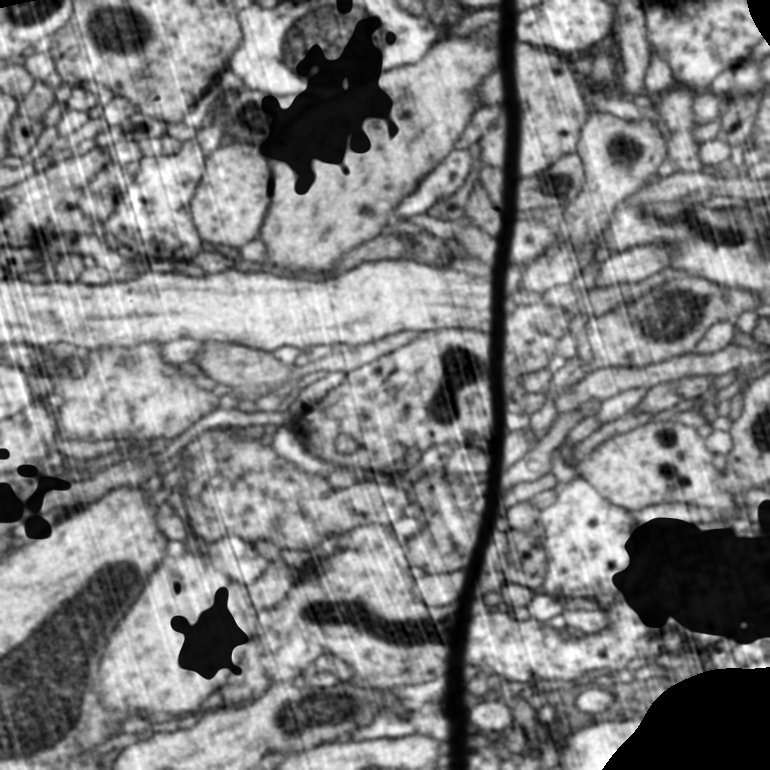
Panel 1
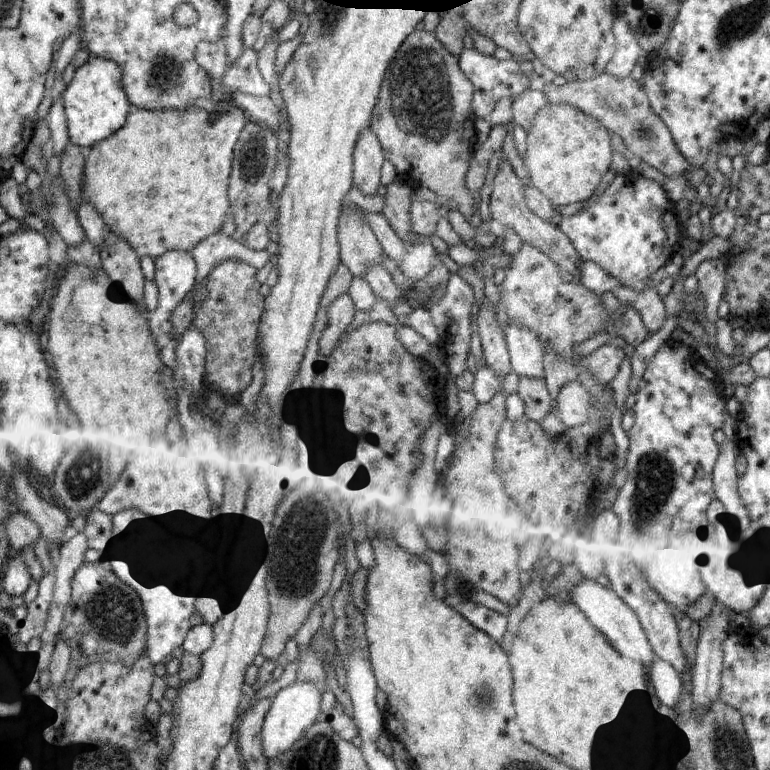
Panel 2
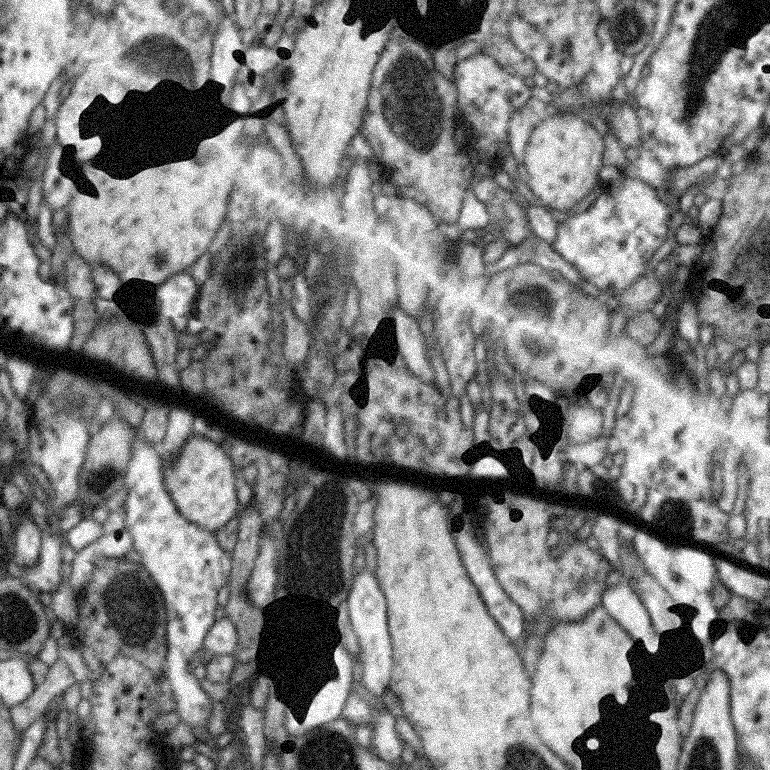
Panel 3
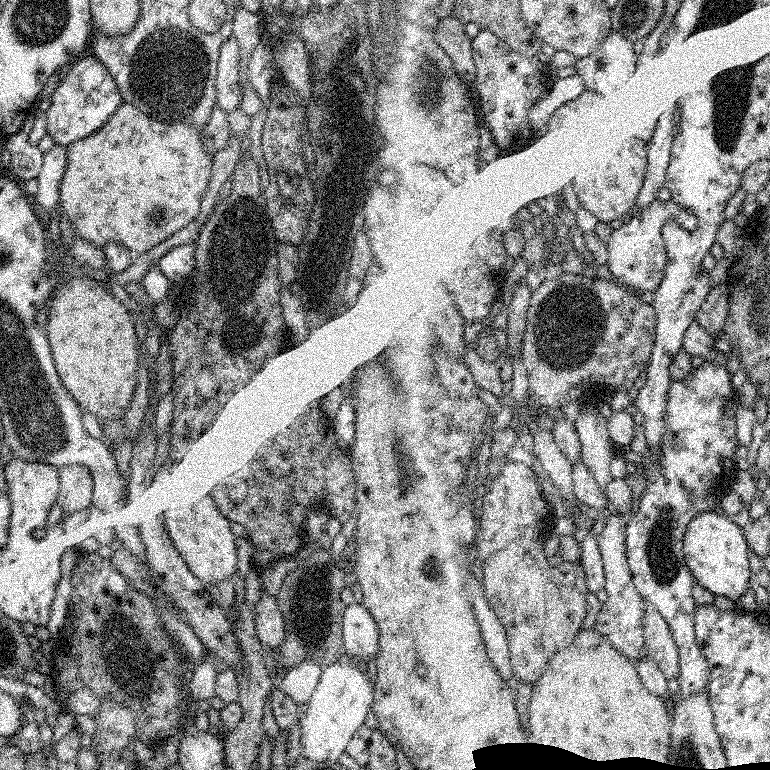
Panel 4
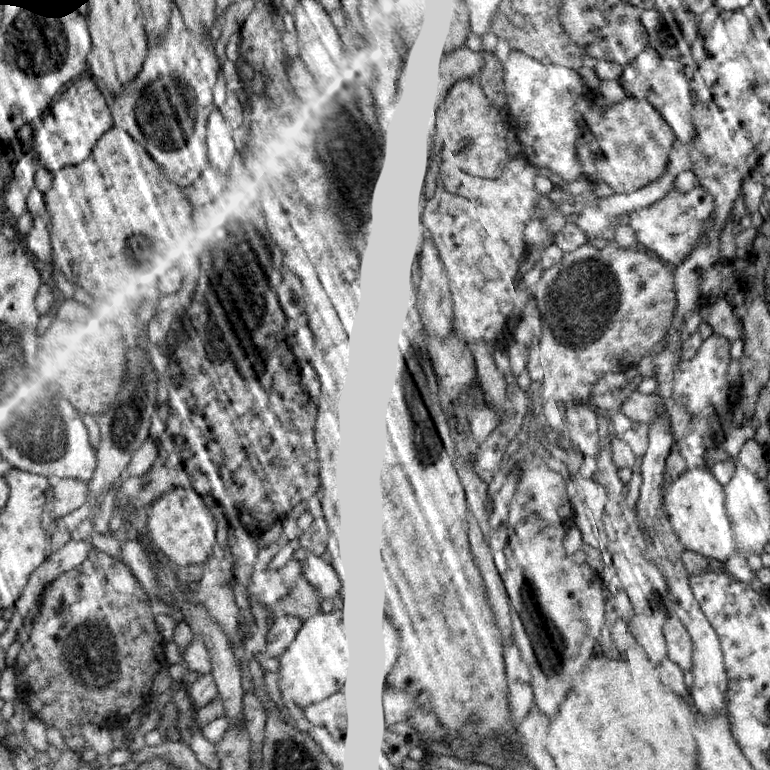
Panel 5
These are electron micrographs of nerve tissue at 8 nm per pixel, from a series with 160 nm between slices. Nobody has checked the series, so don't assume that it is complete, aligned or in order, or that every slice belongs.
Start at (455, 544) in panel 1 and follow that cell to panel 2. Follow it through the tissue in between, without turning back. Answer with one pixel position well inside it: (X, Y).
(534, 393)

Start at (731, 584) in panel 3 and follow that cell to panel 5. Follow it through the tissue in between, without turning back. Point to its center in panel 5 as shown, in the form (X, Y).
(697, 507)

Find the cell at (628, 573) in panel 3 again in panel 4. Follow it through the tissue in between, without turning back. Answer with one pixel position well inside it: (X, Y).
(661, 644)

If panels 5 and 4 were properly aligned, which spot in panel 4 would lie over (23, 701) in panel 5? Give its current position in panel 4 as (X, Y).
(61, 728)

